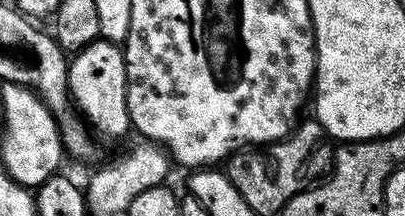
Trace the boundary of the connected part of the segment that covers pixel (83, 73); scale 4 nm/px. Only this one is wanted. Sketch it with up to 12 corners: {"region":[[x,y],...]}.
{"region":[[122,45],[68,61],[69,94],[98,137],[130,131]]}

